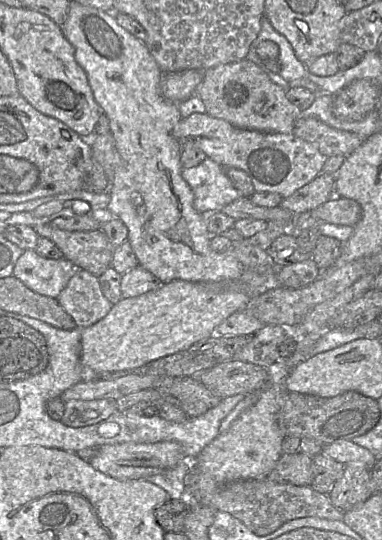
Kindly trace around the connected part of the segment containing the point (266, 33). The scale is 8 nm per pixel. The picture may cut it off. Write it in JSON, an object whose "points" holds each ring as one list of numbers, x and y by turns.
{"points":[[262,22,258,37,268,38,278,45,278,63,280,65,278,74,283,79,290,82,296,79,307,78,306,73,309,72,307,67,296,60,290,44,284,36,272,28,268,22]]}

